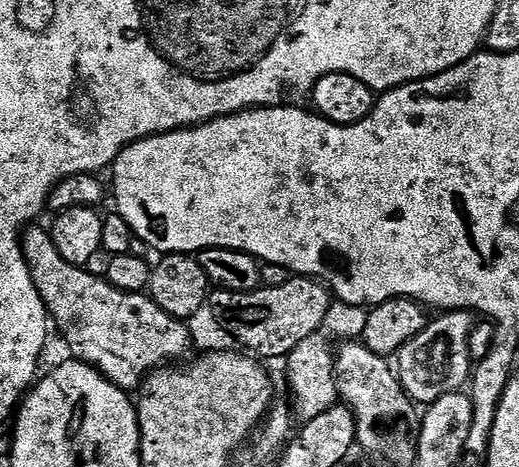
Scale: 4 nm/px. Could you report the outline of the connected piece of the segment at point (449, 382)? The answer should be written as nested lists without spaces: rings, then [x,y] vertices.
[[[452,311],[437,317],[396,353],[398,382],[405,395],[418,405],[429,405],[444,394],[459,392],[469,382],[472,372],[469,335],[476,322],[473,314],[469,311]]]

